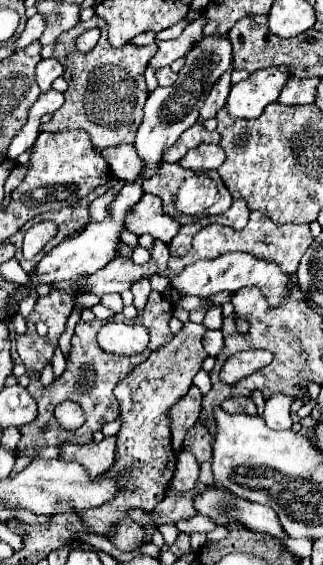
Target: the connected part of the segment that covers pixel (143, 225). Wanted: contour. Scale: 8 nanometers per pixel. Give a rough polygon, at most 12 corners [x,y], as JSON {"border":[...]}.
{"border":[[145,193],[127,215],[137,237],[169,245],[181,225],[163,213],[159,197]]}

